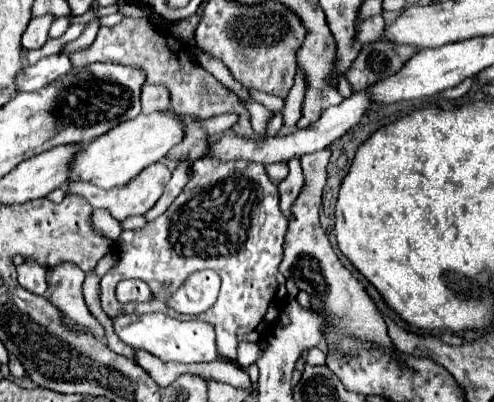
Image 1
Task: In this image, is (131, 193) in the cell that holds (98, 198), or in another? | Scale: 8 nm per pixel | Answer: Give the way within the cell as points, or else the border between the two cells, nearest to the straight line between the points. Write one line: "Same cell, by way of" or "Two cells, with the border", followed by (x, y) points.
Same cell, by way of (114, 202)

